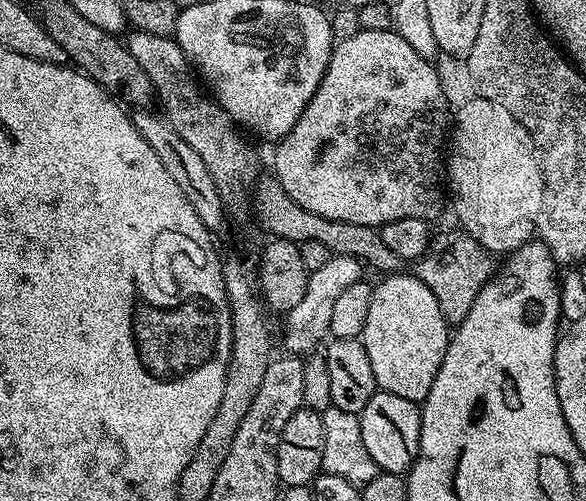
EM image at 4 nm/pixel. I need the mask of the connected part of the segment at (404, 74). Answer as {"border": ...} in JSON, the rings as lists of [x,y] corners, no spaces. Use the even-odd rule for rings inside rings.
{"border":[[[393,28],[383,29],[382,31],[370,31],[369,29],[361,29],[358,35],[353,35],[351,39],[335,42],[332,46],[332,54],[330,55],[330,63],[326,67],[326,71],[322,75],[322,83],[318,83],[318,91],[314,91],[314,95],[310,99],[310,103],[306,103],[306,107],[302,111],[302,115],[298,119],[298,123],[294,123],[294,127],[290,127],[290,131],[285,137],[279,138],[275,142],[276,154],[272,157],[272,165],[276,168],[274,179],[282,187],[282,191],[286,191],[286,195],[290,195],[290,199],[294,199],[294,203],[298,203],[298,207],[306,207],[306,211],[314,211],[314,215],[322,215],[331,221],[341,221],[342,223],[358,223],[359,225],[370,225],[379,227],[390,223],[394,219],[422,219],[429,223],[435,222],[434,219],[443,211],[444,205],[446,209],[446,185],[442,180],[442,170],[446,165],[446,134],[450,129],[450,109],[448,113],[448,97],[444,94],[444,85],[440,82],[440,73],[432,66],[433,62],[429,58],[418,55],[418,51],[414,51],[414,47],[410,47],[410,43],[406,43],[406,39],[402,39],[402,35],[398,35]]]}

